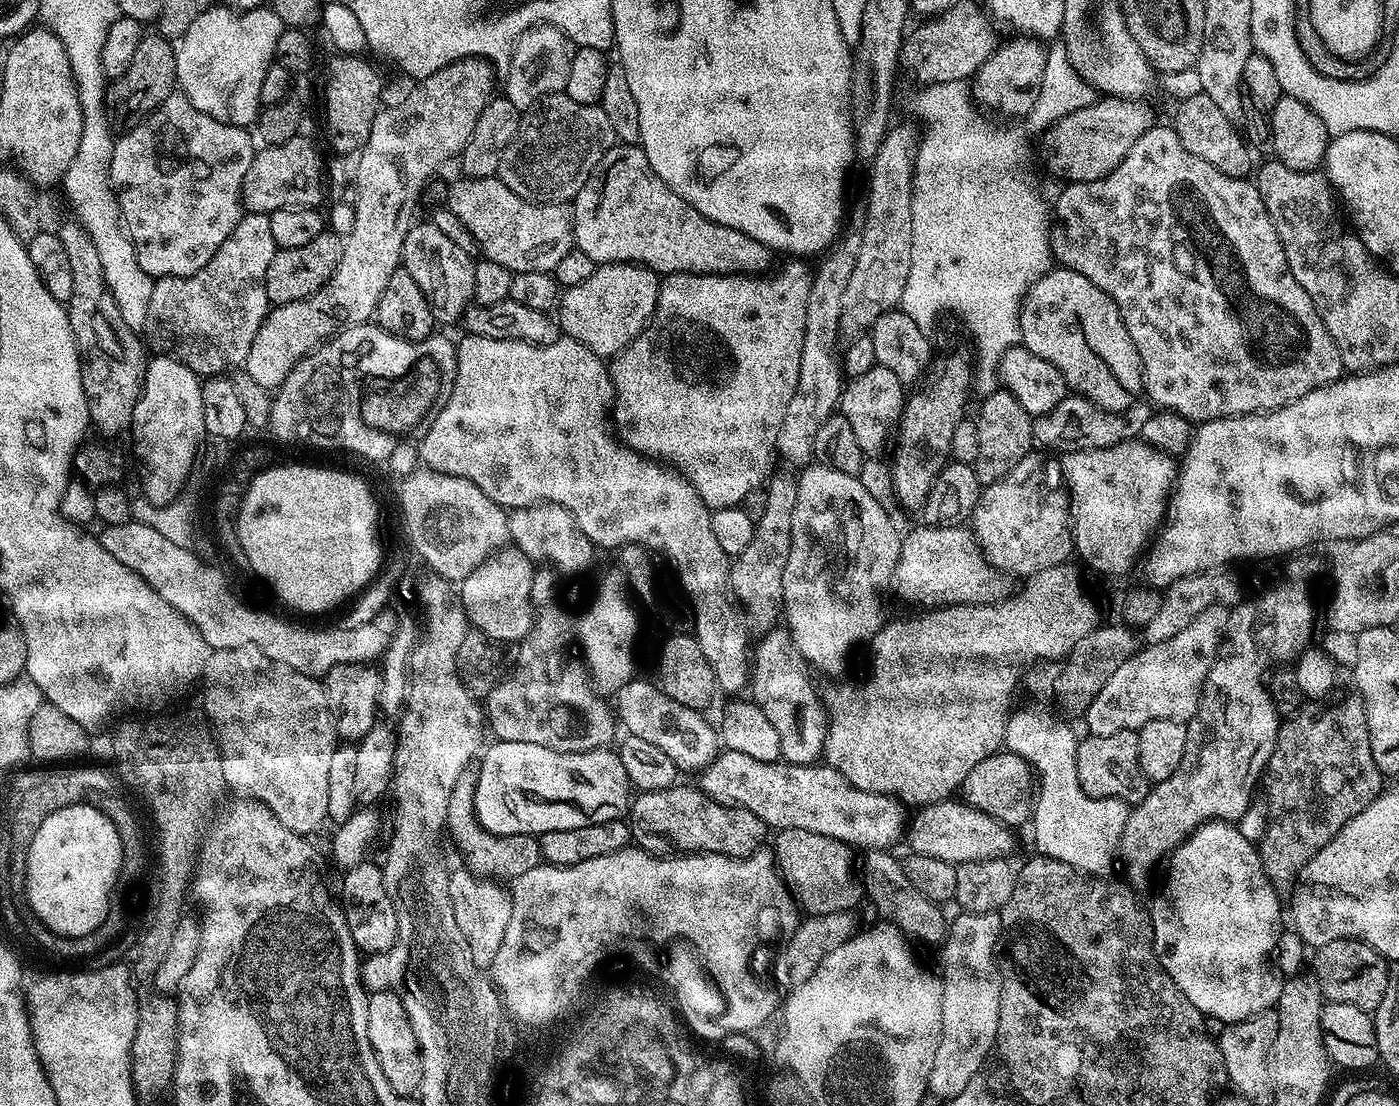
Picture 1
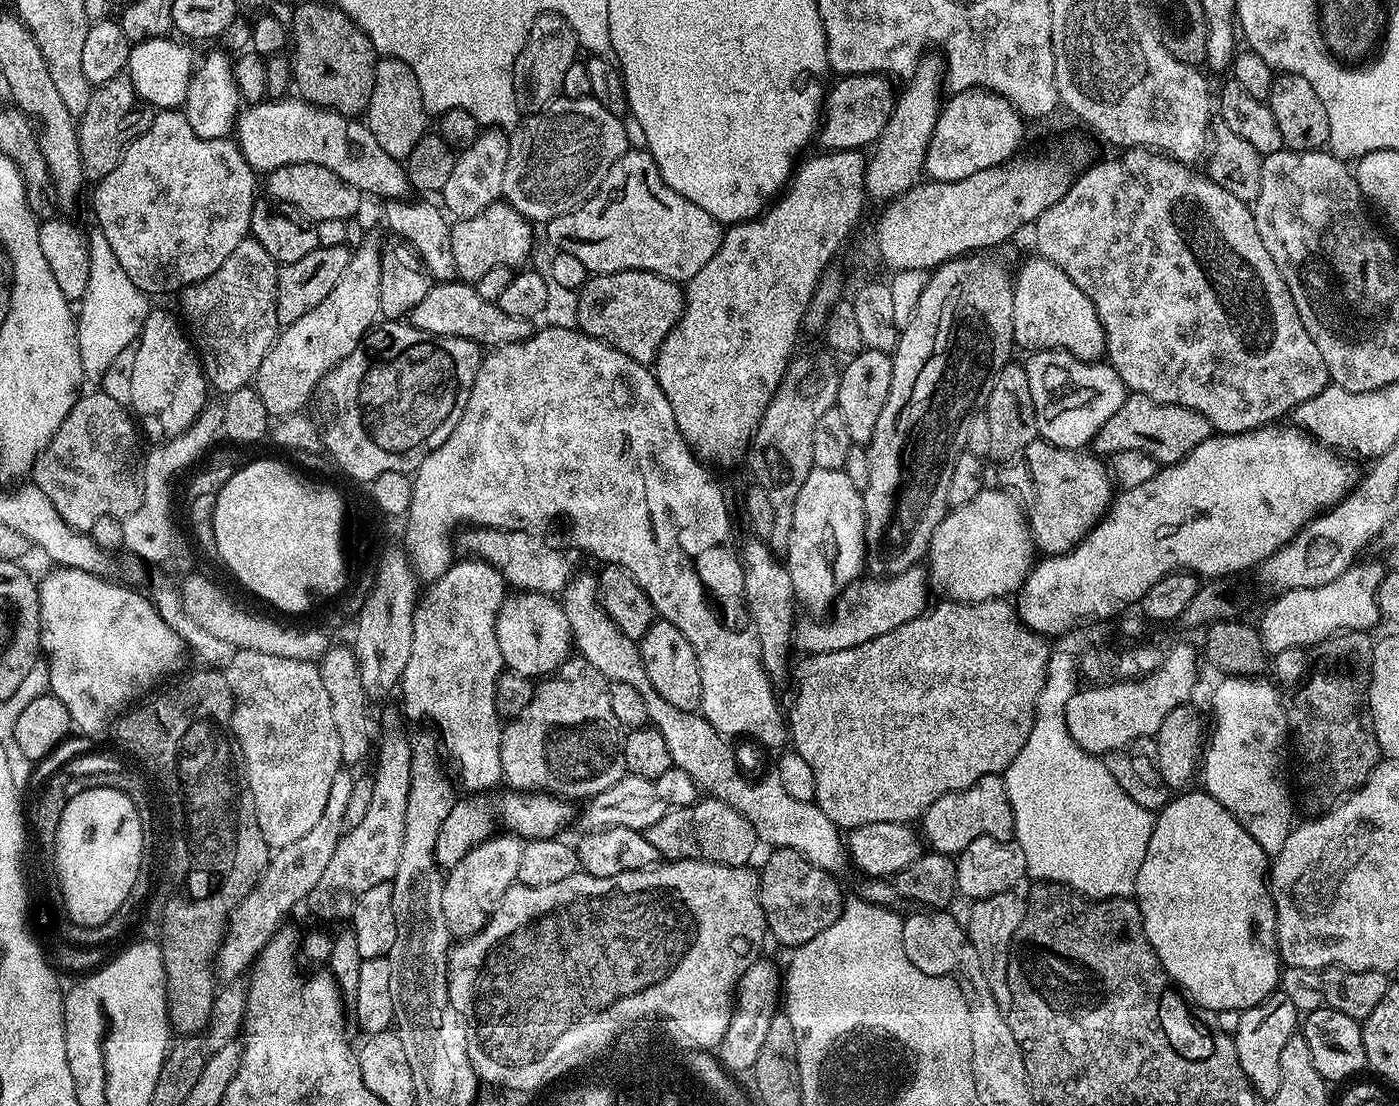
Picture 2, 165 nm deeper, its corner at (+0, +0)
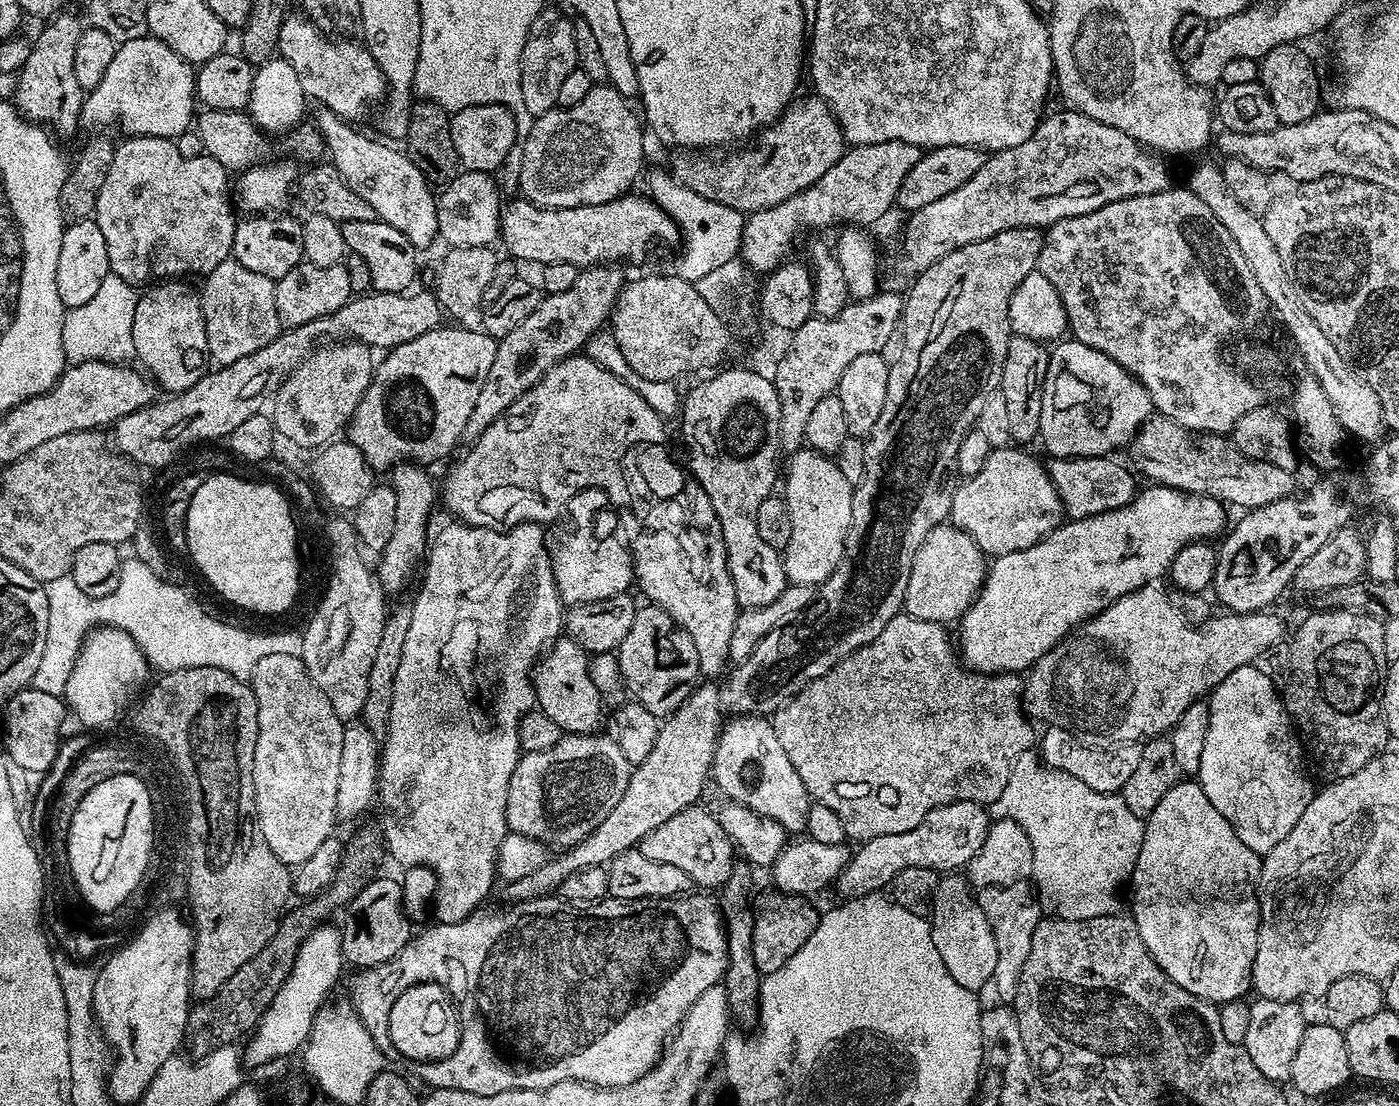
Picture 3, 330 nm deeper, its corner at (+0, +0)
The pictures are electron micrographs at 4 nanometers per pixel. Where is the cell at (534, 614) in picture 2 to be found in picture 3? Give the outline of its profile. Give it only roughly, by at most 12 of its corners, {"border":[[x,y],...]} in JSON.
{"border":[[555,641],[533,667],[539,711],[564,734],[592,734],[602,705],[590,656]]}

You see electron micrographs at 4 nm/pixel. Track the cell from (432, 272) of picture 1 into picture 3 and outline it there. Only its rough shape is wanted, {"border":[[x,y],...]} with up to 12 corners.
{"border":[[329,108],[314,127],[373,217],[418,250],[438,236],[437,193],[407,151]]}

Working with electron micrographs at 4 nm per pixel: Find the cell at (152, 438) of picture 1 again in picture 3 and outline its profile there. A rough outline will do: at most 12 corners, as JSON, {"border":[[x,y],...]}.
{"border":[[180,278],[134,306],[139,367],[168,394],[209,371],[200,297]]}

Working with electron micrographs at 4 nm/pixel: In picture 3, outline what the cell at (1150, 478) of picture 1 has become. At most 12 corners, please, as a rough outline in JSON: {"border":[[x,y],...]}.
{"border":[[994,448],[952,494],[951,523],[988,558],[1066,516],[1047,467]]}

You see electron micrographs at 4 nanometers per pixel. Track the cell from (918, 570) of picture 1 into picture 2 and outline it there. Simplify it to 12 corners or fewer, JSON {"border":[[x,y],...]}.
{"border":[[928,574],[846,586],[829,620],[797,619],[800,654],[850,650],[924,615]]}

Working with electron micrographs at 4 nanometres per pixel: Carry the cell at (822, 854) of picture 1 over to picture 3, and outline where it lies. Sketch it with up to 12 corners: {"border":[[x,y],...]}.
{"border":[[771,890],[752,905],[754,966],[786,966],[818,912],[803,895]]}

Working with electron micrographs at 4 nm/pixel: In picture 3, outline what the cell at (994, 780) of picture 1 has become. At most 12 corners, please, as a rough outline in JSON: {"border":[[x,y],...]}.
{"border":[[938,806],[902,834],[870,838],[835,882],[841,897],[887,889],[902,870],[963,869],[990,812]]}

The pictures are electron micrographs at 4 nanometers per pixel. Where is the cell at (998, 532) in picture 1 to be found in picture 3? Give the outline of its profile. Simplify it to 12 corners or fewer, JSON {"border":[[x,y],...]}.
{"border":[[934,526],[912,559],[903,611],[959,621],[989,561],[970,534]]}

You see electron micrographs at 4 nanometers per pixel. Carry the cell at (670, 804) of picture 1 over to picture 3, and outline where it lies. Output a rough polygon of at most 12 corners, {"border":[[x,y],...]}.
{"border":[[704,806],[666,818],[638,845],[704,890],[723,888],[732,839]]}

